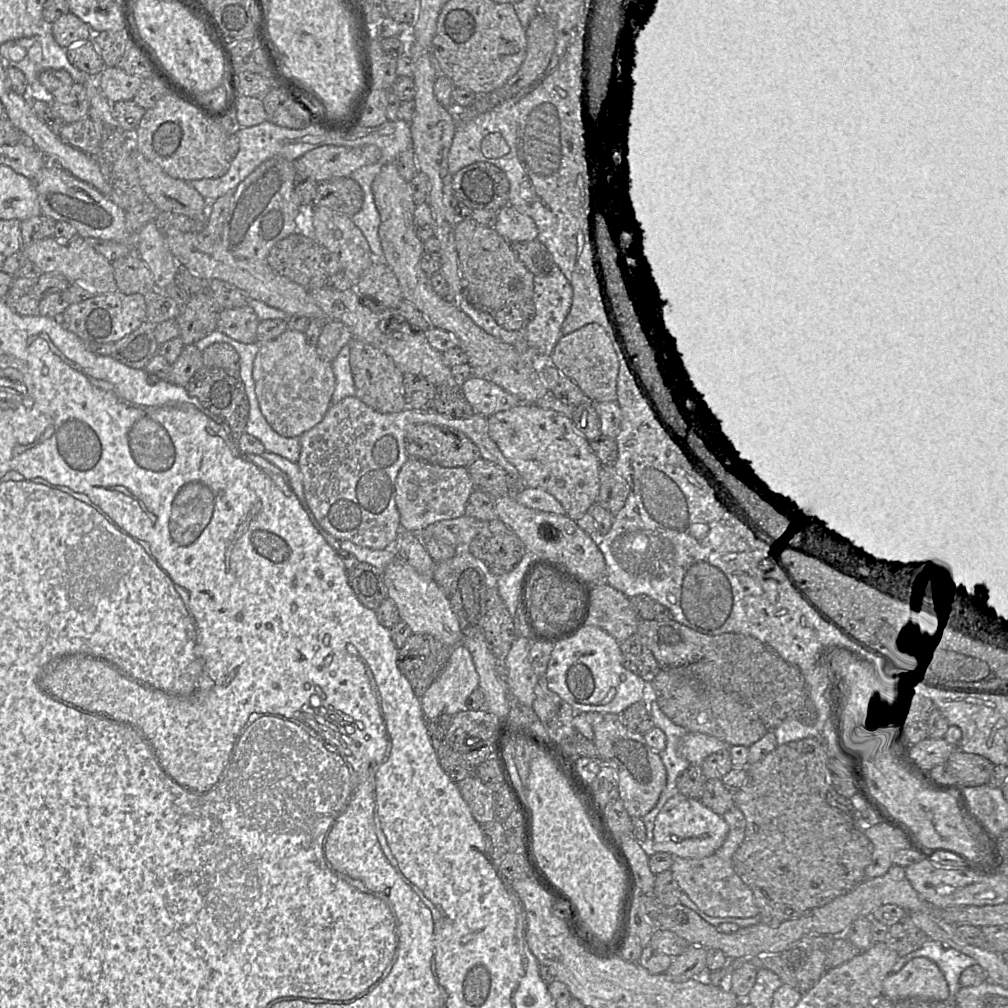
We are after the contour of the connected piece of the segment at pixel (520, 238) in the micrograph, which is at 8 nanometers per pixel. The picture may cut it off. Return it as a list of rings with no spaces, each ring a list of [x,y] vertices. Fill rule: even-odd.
[[[510,205],[497,212],[494,229],[510,243],[534,241],[538,236],[534,221]]]

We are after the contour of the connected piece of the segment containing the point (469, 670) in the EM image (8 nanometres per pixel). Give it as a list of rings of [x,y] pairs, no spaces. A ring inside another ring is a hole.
[[[462,644],[454,646],[452,654],[438,678],[431,684],[421,698],[424,716],[435,720],[442,714],[455,715],[466,709],[466,701],[471,693],[479,687],[479,676],[469,650]]]

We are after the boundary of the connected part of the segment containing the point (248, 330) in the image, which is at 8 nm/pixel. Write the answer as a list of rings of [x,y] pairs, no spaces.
[[[248,305],[224,309],[220,313],[217,330],[239,343],[253,344],[257,342],[259,322],[254,310]]]

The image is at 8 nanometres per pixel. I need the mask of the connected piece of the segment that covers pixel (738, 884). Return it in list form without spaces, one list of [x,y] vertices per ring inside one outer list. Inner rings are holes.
[[[734,806],[722,815],[729,826],[728,835],[722,846],[712,855],[701,859],[673,856],[669,869],[681,891],[704,913],[711,917],[748,918],[759,916],[751,889],[736,874],[732,858],[745,837],[746,820],[738,807]]]

